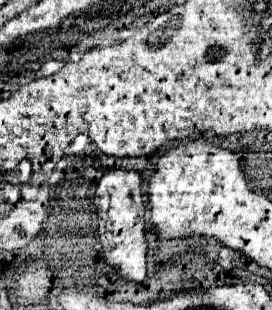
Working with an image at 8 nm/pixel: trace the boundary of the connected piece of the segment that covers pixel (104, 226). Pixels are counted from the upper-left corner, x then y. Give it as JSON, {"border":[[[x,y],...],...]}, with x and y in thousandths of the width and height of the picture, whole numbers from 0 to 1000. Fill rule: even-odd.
{"border":[[[452,545],[393,552],[364,577],[349,661],[364,694],[364,771],[379,790],[386,842],[438,868],[438,881],[474,906],[526,913],[540,887],[540,758],[533,713],[511,706],[511,661],[526,661],[518,558]]]}

